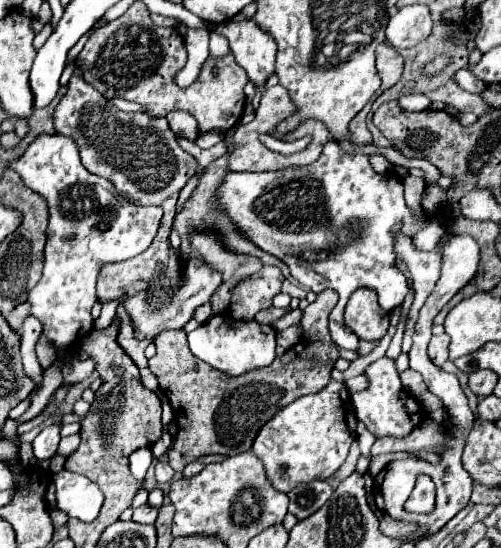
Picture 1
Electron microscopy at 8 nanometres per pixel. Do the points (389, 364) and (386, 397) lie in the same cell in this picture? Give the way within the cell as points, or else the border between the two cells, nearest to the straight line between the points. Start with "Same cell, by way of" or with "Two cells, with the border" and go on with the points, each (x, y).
Same cell, by way of (393, 391)

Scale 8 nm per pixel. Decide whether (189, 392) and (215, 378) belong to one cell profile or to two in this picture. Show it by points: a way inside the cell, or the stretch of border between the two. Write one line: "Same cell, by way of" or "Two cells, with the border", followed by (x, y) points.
Same cell, by way of (200, 385)

